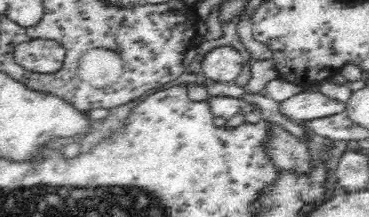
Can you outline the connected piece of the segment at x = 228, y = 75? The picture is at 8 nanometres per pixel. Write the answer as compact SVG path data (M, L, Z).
M231 46L214 49L205 56L202 69L205 78L221 83L235 83L243 72L243 56Z

